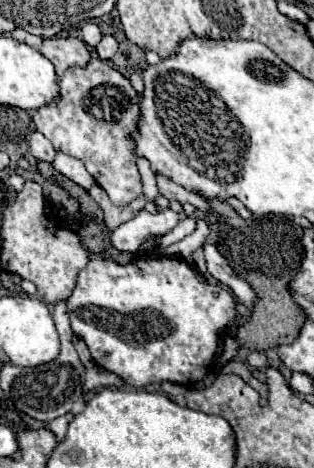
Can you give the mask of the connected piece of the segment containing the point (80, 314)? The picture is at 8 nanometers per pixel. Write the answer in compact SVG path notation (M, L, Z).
M93 258L79 272L73 294L65 300L73 334L79 336L97 366L117 374L127 386L143 388L149 384L191 384L207 376L217 350L219 332L235 318L235 298L219 284L209 284L191 264L179 258L141 258L135 264L117 264Z

